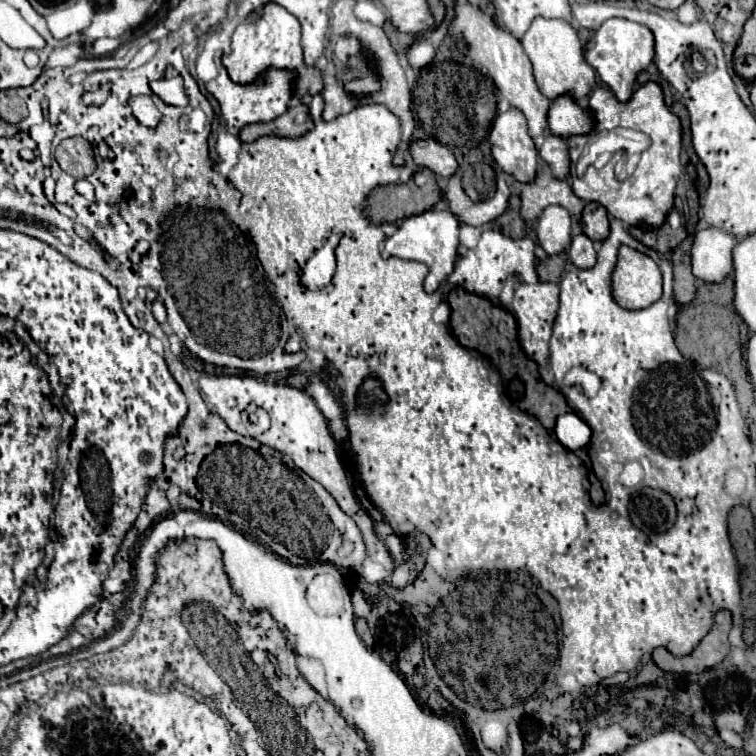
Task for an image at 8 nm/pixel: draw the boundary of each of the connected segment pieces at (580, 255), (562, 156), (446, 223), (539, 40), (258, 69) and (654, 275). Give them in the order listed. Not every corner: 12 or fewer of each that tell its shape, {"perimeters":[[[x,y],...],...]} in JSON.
{"perimeters":[[[573,236],[569,258],[577,268],[593,268],[593,242]],[[547,136],[539,156],[557,178],[569,176],[565,140]],[[449,210],[409,216],[383,258],[429,266],[425,290],[453,272],[461,222]],[[537,18],[521,38],[549,100],[595,86],[569,22]],[[265,4],[233,34],[223,66],[239,84],[265,68],[297,70],[295,90],[319,94],[321,70],[303,64],[301,26]],[[621,246],[613,298],[641,310],[661,298],[661,270]]]}

